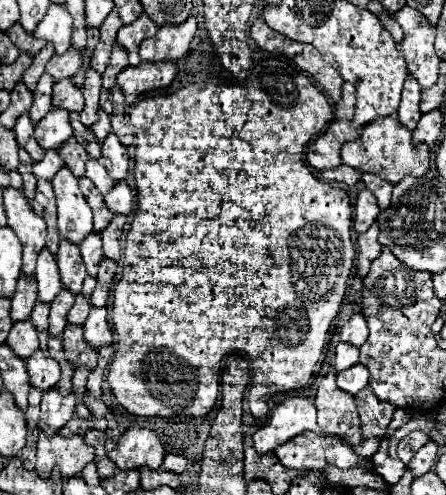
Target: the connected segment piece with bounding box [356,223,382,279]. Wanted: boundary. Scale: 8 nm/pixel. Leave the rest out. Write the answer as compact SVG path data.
M374 223L366 233L358 235L358 257L356 257L356 275L364 279L370 271L370 263L380 255L378 243L378 223Z

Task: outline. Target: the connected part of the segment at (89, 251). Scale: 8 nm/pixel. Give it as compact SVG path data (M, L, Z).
M96 233L86 237L86 241L82 241L82 245L80 245L80 253L82 253L82 259L84 259L88 275L96 277L98 265L100 265L102 257L104 257L102 255L102 241L100 241L100 237Z

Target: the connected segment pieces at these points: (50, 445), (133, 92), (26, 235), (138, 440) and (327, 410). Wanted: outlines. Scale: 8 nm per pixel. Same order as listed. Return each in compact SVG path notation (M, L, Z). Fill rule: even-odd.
M42 437L38 439L36 449L36 471L44 477L44 471L52 471L54 467L60 469L64 479L80 475L80 471L94 461L94 447L86 445L82 437Z
M140 63L138 67L126 67L122 73L118 73L116 81L122 89L126 103L134 105L140 95L156 89L166 89L176 77L176 65L166 63Z
M18 189L4 191L4 211L8 217L8 227L16 233L24 247L22 273L26 277L32 277L36 271L36 257L44 249L46 223L32 211L24 193Z
M130 427L118 441L116 449L108 453L108 457L116 463L118 469L142 469L148 467L158 471L164 459L162 441L150 429Z
M334 371L320 381L314 405L318 409L318 425L326 433L338 435L350 445L358 445L358 441L362 441L356 401L350 393L342 393L342 389L336 387Z

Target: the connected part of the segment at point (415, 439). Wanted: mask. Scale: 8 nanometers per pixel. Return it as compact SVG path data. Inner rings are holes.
M412 431L410 435L406 435L400 443L398 443L398 457L404 461L404 463L408 463L412 457L414 457L414 453L422 447L422 445L426 445L430 441L430 437L426 435L426 433L422 433L422 431Z

